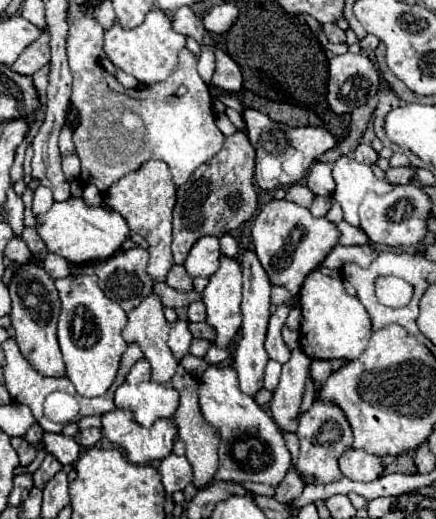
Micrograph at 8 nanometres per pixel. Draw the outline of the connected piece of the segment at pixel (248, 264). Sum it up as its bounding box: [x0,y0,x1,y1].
[234,250,270,396]

